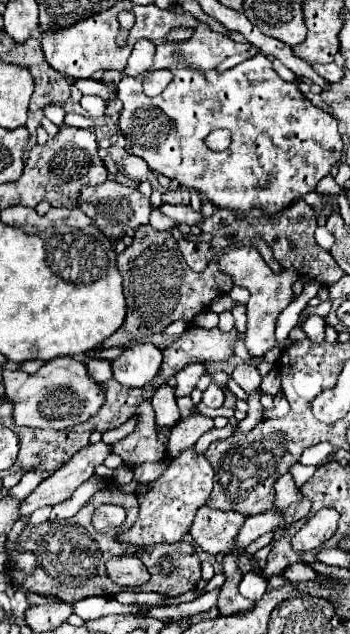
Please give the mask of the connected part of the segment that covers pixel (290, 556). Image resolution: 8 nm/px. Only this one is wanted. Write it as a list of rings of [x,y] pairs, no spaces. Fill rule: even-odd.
[[[296,523],[296,525],[292,525],[278,541],[274,541],[272,543],[272,551],[270,551],[270,555],[268,555],[268,563],[266,563],[266,567],[262,569],[264,571],[264,575],[266,577],[272,577],[272,575],[280,575],[288,565],[292,565],[292,563],[315,563],[317,551],[307,551],[304,553],[297,553],[292,549],[292,537],[294,537],[294,533],[298,531],[302,527],[302,523]]]

